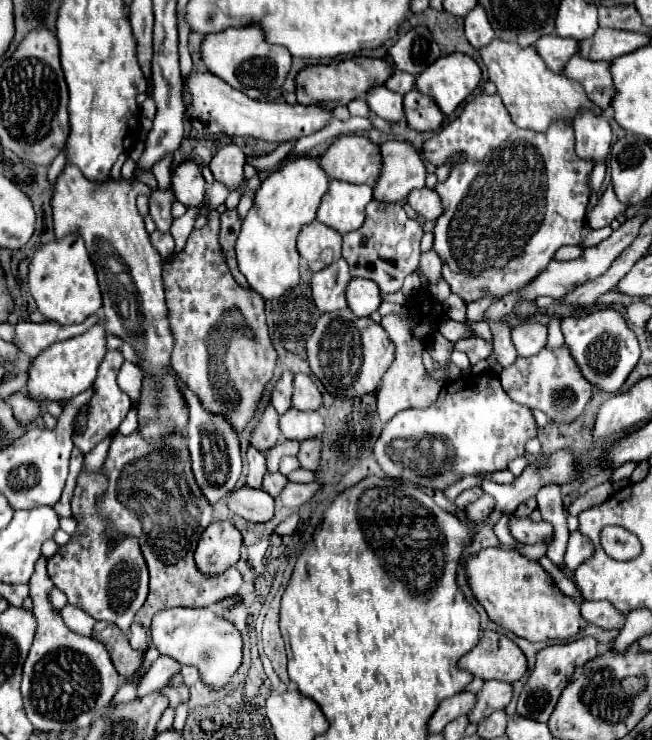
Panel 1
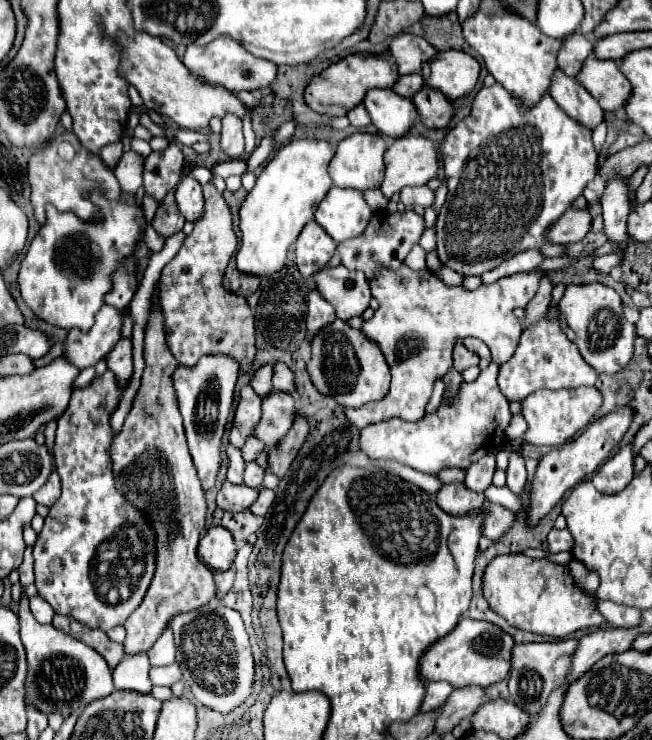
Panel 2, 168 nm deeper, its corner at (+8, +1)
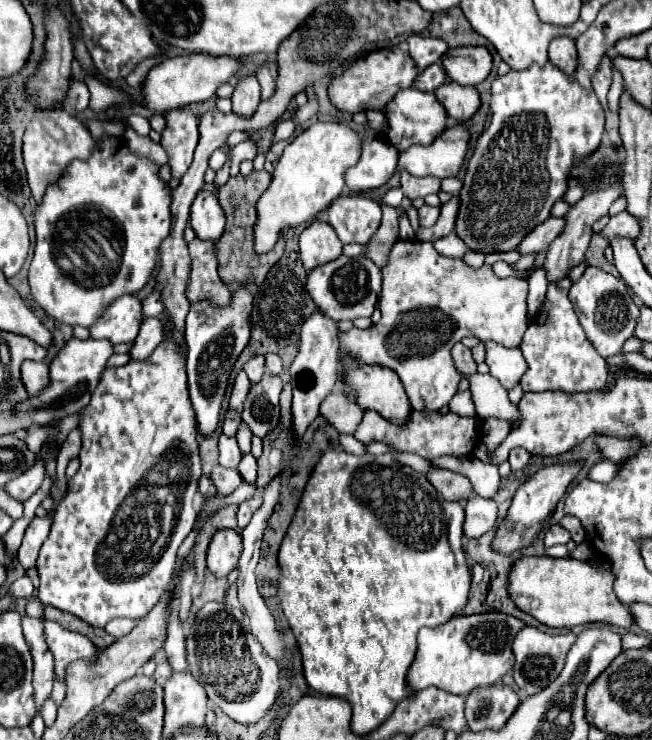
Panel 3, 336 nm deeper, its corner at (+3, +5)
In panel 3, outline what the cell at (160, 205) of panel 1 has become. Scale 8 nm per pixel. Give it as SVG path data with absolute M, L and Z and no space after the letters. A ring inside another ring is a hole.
M171 110L167 116L167 126L161 134L161 146L169 154L169 166L175 178L187 172L195 146L199 142L199 120L193 110Z

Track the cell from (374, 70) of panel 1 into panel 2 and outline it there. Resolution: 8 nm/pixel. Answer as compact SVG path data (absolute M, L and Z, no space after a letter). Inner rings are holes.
M348 54L346 58L330 64L326 70L322 70L318 76L314 76L306 90L304 100L306 104L324 116L346 116L348 110L352 110L356 104L362 102L366 90L370 88L390 88L386 84L394 84L398 78L394 64L384 54ZM384 84L384 86L374 86Z

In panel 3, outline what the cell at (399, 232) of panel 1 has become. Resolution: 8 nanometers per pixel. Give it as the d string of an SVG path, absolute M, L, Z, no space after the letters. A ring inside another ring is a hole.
M425 204L423 208L419 208L419 224L421 226L433 226L439 218L439 212L441 212L439 206L427 206Z

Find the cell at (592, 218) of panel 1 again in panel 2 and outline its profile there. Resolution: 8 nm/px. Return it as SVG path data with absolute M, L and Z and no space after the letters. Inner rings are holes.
M568 208L568 212L564 212L564 216L560 216L560 220L552 224L548 240L556 244L574 244L580 242L590 228L592 228L590 210Z

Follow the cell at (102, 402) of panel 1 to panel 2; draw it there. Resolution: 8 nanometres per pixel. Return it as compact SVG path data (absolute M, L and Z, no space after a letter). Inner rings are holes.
M118 340L116 348L106 356L108 370L114 372L116 384L126 384L132 376L132 344L128 340Z

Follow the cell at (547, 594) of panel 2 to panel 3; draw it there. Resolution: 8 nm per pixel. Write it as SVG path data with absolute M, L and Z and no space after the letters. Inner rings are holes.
M525 556L515 562L509 574L509 594L527 614L549 628L573 628L589 622L605 622L619 628L631 628L633 616L613 592L613 572L597 568L593 562L551 556Z

